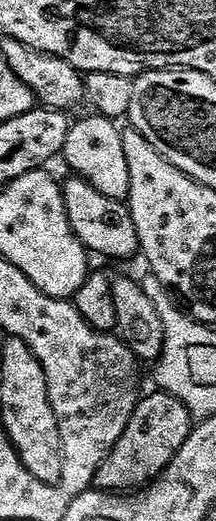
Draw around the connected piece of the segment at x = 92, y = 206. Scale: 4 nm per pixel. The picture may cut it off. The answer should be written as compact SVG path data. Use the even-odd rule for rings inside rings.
M71 177L68 183L62 184L63 200L65 201L65 209L69 217L69 225L73 229L73 233L78 237L88 252L99 255L108 255L111 259L127 259L131 254L139 251L139 238L137 237L137 225L133 225L133 217L131 216L130 206L126 202L118 199L110 199L101 193L97 193L97 189L93 189L93 185L89 185L81 178Z

